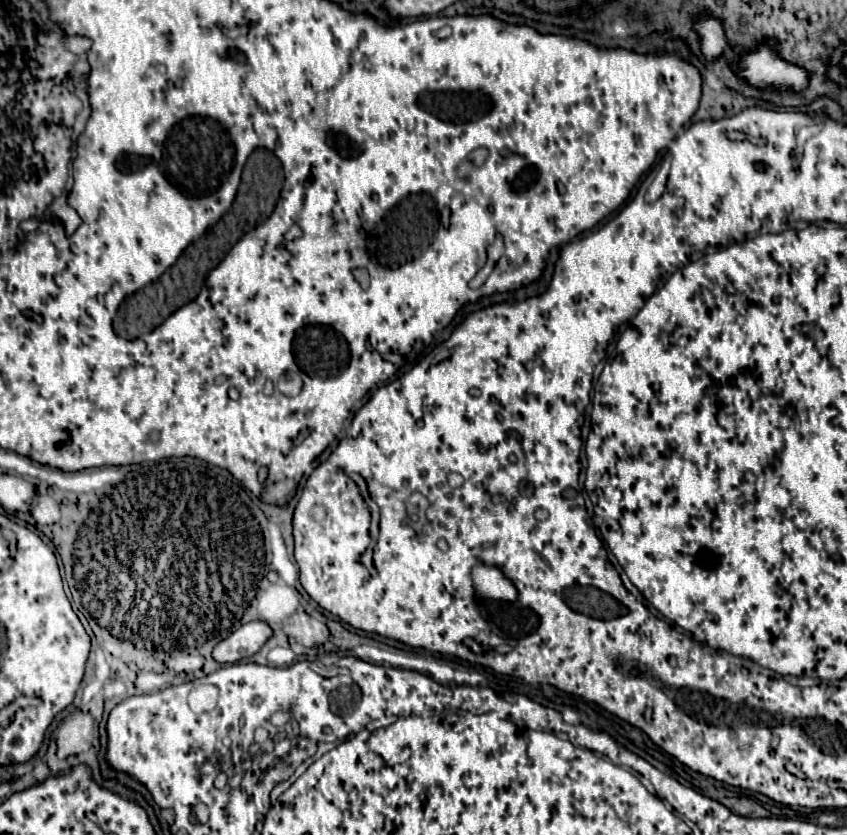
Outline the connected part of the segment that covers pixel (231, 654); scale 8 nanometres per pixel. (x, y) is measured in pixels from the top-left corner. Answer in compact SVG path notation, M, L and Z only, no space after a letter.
M263 621L245 623L237 631L233 631L233 635L217 643L217 647L213 649L213 659L219 663L237 663L257 653L271 635L271 627Z

